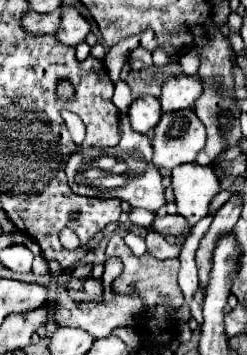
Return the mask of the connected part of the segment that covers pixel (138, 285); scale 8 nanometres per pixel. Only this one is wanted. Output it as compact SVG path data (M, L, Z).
M119 234L111 236L109 244L107 244L107 250L105 250L107 256L119 256L123 260L123 272L113 280L111 288L117 292L117 294L137 294L143 298L143 304L147 304L147 312L145 312L145 318L151 316L151 310L159 304L159 298L161 296L169 296L173 306L181 306L183 304L183 294L177 286L177 272L179 272L179 258L171 258L171 260L157 260L155 256L151 256L149 252L145 252L143 256L135 256L123 242L123 238Z

